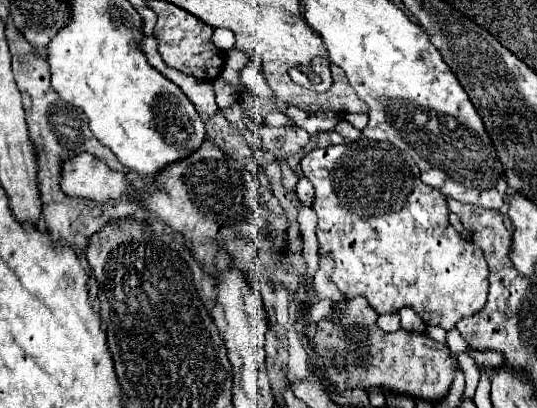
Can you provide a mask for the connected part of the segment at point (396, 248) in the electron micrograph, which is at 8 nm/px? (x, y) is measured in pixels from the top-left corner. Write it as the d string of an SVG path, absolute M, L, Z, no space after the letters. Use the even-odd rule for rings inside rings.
M367 138L349 144L331 144L307 154L301 160L301 170L315 188L313 210L319 218L319 252L333 254L333 282L343 296L367 296L377 314L411 306L425 326L441 326L447 332L453 330L461 318L477 314L485 306L489 268L483 252L473 242L465 242L449 224L449 208L443 194L423 184L417 164L399 148Z

